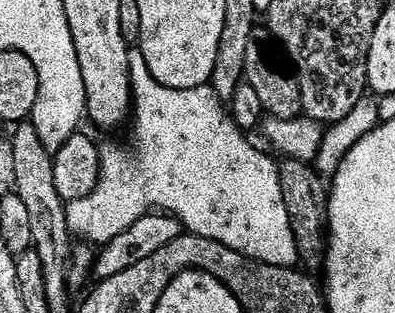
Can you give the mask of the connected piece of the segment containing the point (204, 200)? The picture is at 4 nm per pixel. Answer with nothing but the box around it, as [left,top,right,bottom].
[66,50,298,267]

